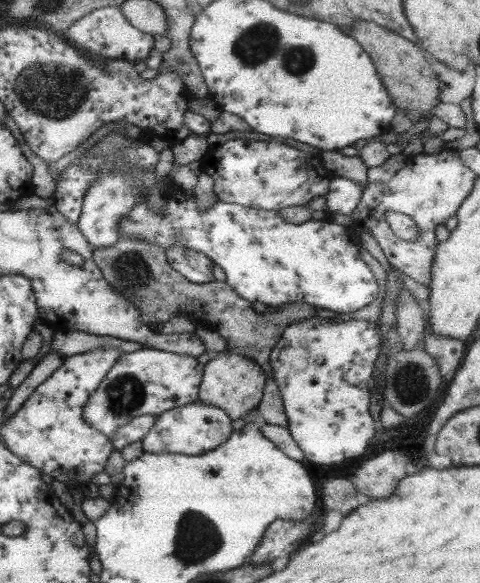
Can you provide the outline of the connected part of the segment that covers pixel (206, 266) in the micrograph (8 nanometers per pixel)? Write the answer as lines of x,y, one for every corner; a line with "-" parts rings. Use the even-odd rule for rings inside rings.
171,246
166,250
168,263
187,280
203,284
215,280
212,260
195,250
187,250
183,246

